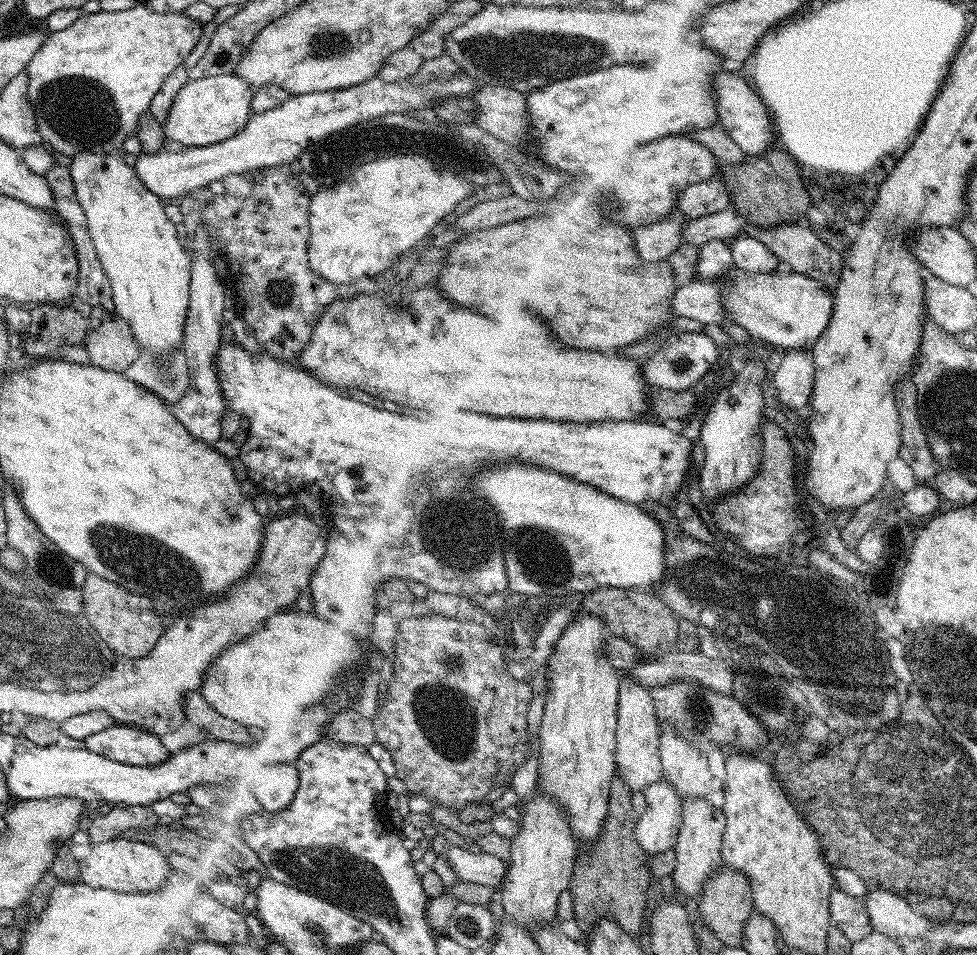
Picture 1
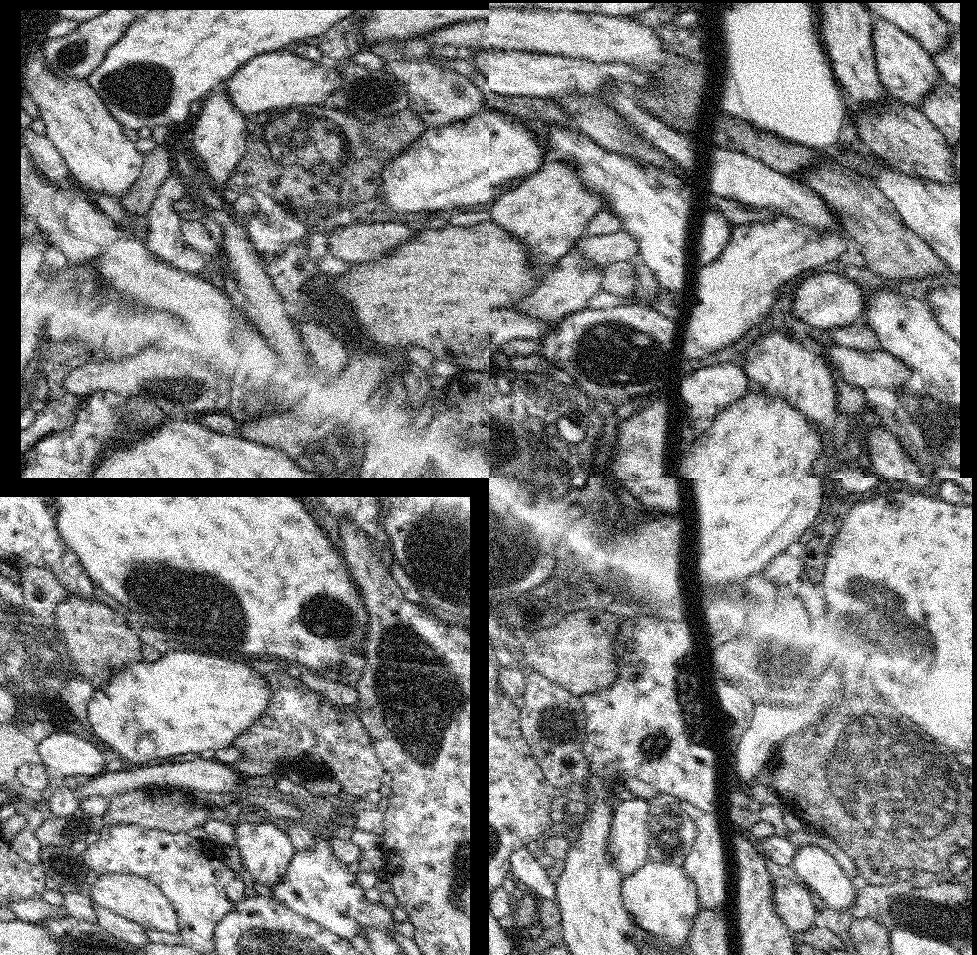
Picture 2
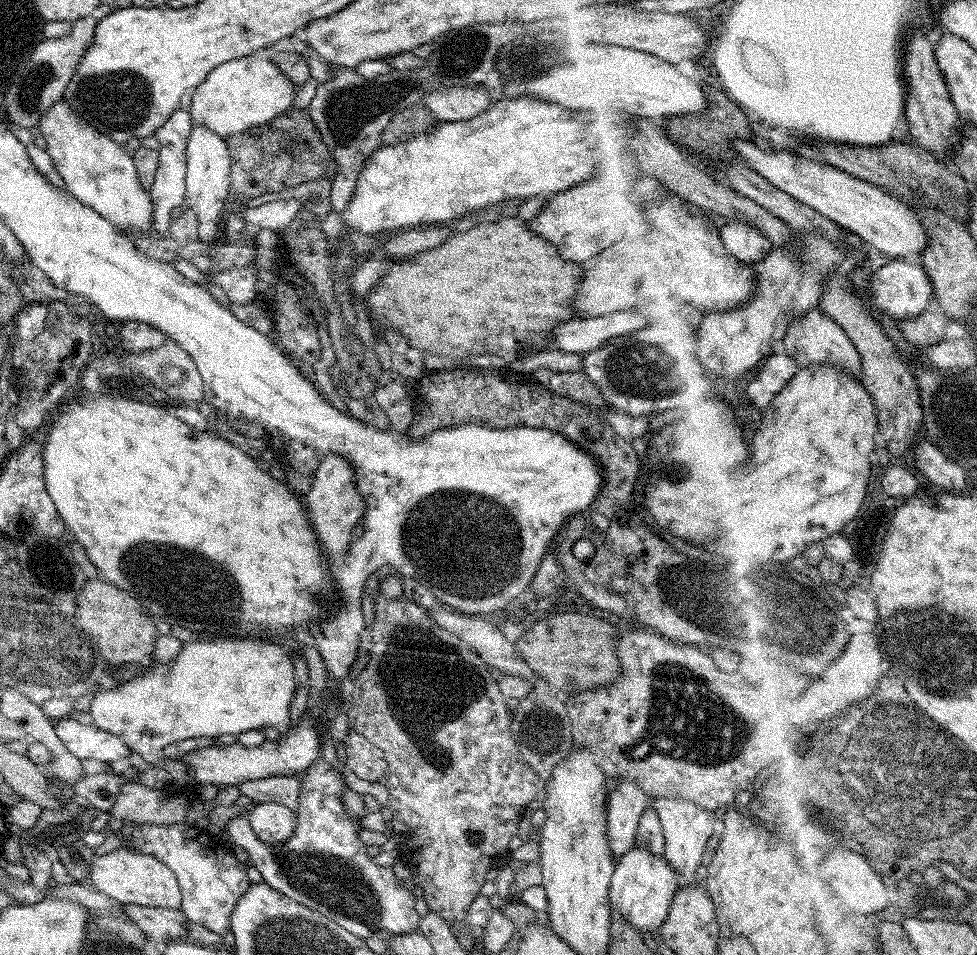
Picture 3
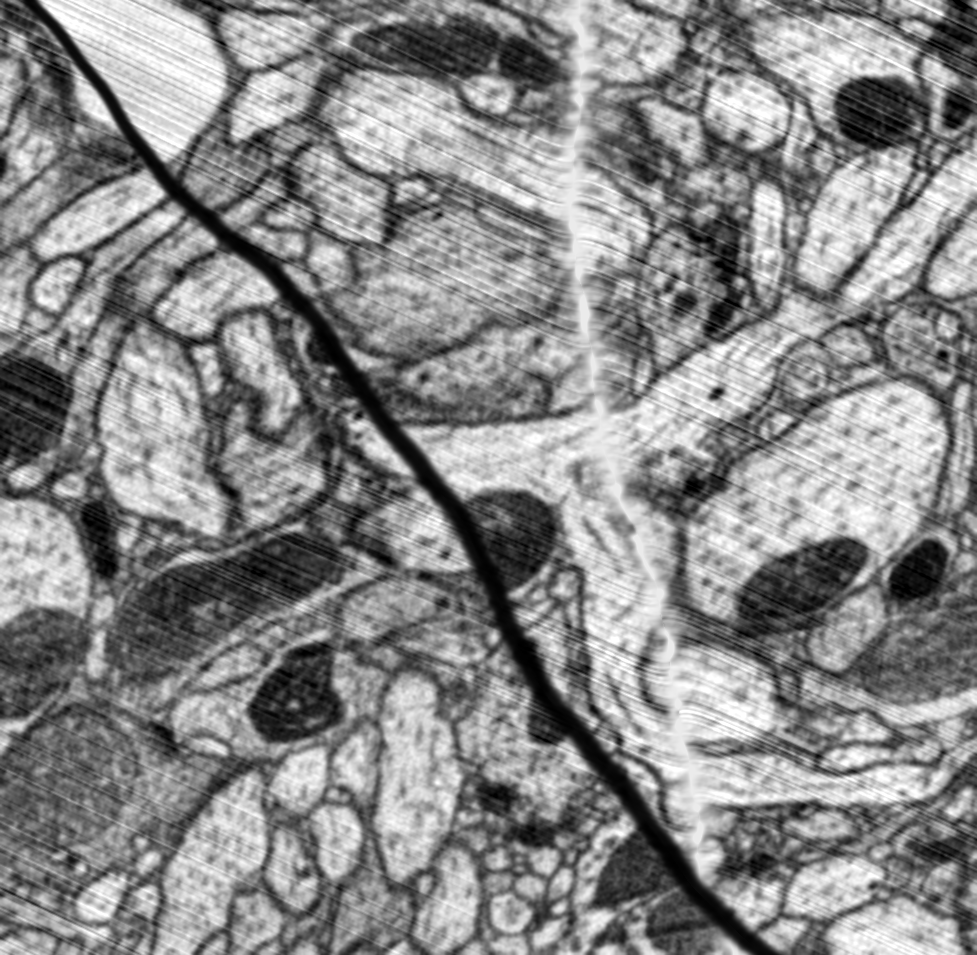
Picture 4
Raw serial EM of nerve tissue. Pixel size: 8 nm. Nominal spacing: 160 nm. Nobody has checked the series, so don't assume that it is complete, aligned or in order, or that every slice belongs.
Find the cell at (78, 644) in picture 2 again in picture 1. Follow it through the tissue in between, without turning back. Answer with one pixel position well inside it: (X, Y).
(127, 621)

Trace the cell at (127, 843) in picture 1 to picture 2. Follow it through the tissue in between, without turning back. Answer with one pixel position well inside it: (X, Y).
(134, 896)

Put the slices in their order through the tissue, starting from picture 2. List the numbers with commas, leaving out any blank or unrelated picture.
2, 3, 4, 1

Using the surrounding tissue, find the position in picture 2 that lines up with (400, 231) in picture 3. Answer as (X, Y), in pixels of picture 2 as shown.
(417, 227)

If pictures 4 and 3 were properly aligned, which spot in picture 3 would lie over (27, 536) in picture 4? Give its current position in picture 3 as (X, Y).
(949, 540)

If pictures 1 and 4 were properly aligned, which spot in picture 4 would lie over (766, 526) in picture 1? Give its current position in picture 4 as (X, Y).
(222, 515)

